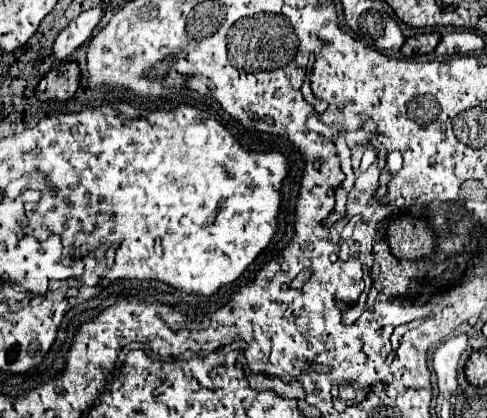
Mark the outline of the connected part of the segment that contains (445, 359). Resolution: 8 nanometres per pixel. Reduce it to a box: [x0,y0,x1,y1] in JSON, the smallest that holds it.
[433,336,467,394]

